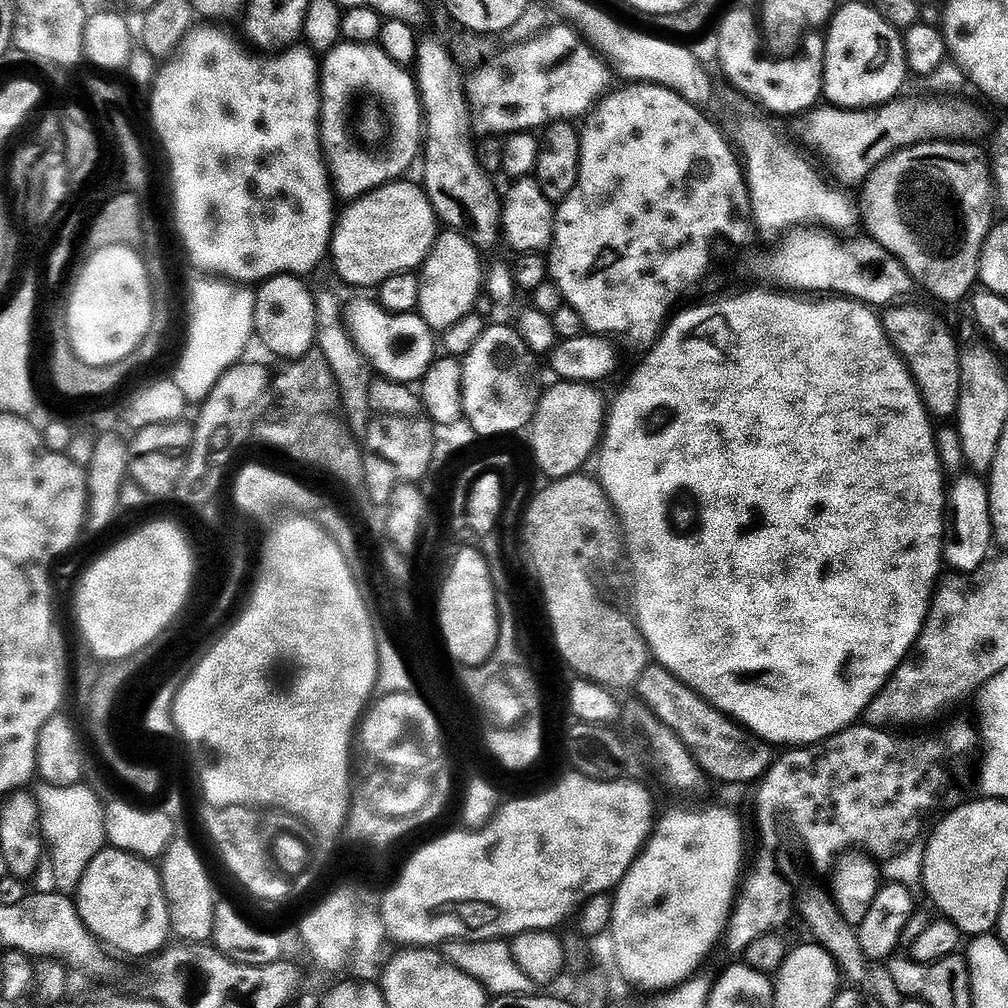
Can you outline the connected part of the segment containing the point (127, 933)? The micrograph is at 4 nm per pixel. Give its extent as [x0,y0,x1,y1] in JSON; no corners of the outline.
[74,847,172,958]

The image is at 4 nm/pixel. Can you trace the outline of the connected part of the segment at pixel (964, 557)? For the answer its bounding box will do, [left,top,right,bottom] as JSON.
[944,474,994,573]

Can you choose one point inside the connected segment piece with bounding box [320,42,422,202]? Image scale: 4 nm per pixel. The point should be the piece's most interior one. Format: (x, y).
(355, 169)

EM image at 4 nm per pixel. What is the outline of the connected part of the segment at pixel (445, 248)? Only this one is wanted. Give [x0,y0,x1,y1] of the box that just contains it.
[418,230,486,334]

